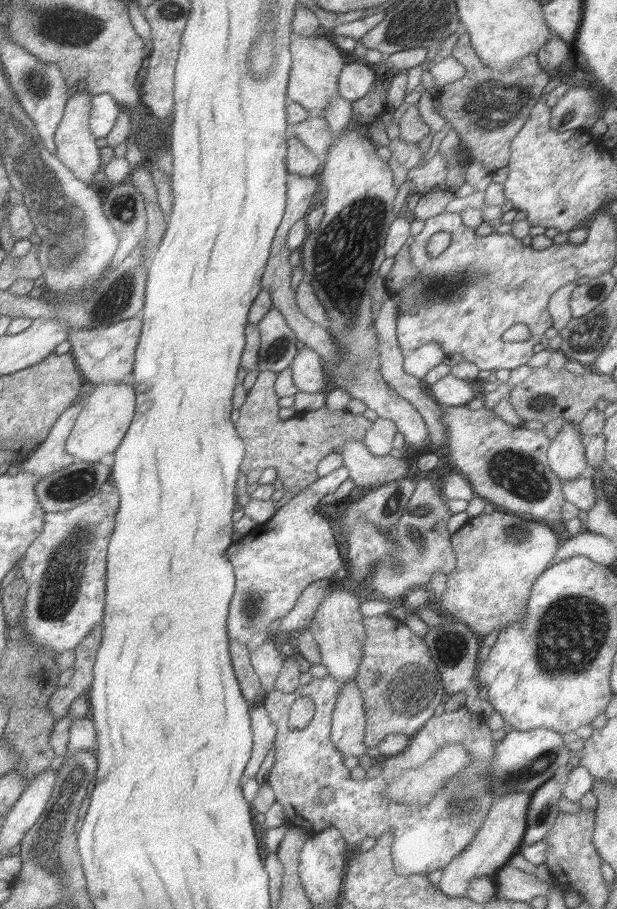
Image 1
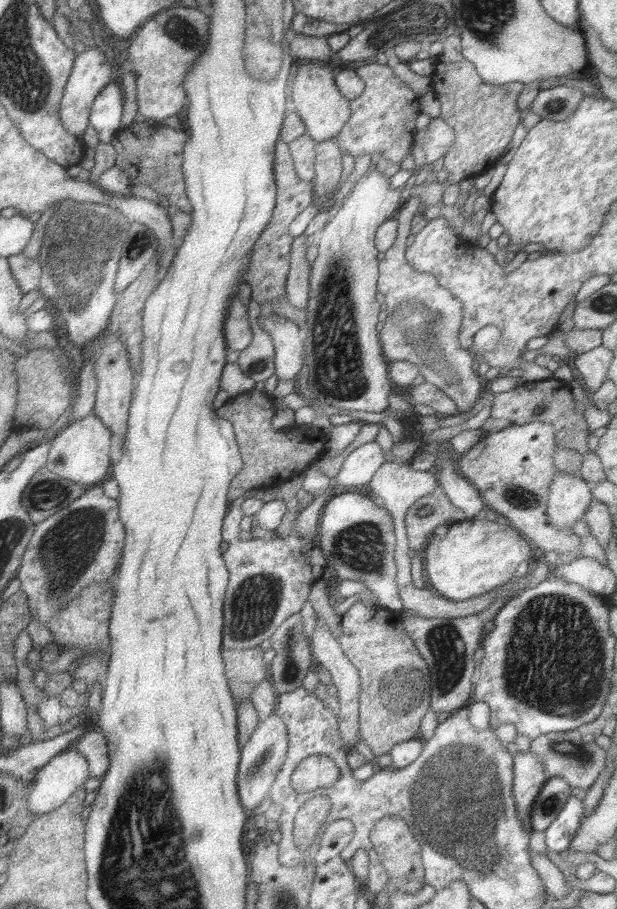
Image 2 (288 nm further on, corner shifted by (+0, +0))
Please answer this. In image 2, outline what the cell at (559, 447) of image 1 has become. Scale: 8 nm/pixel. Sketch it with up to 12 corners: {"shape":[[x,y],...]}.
{"shape":[[555,470],[547,516],[555,526],[583,518],[593,500],[587,480]]}

